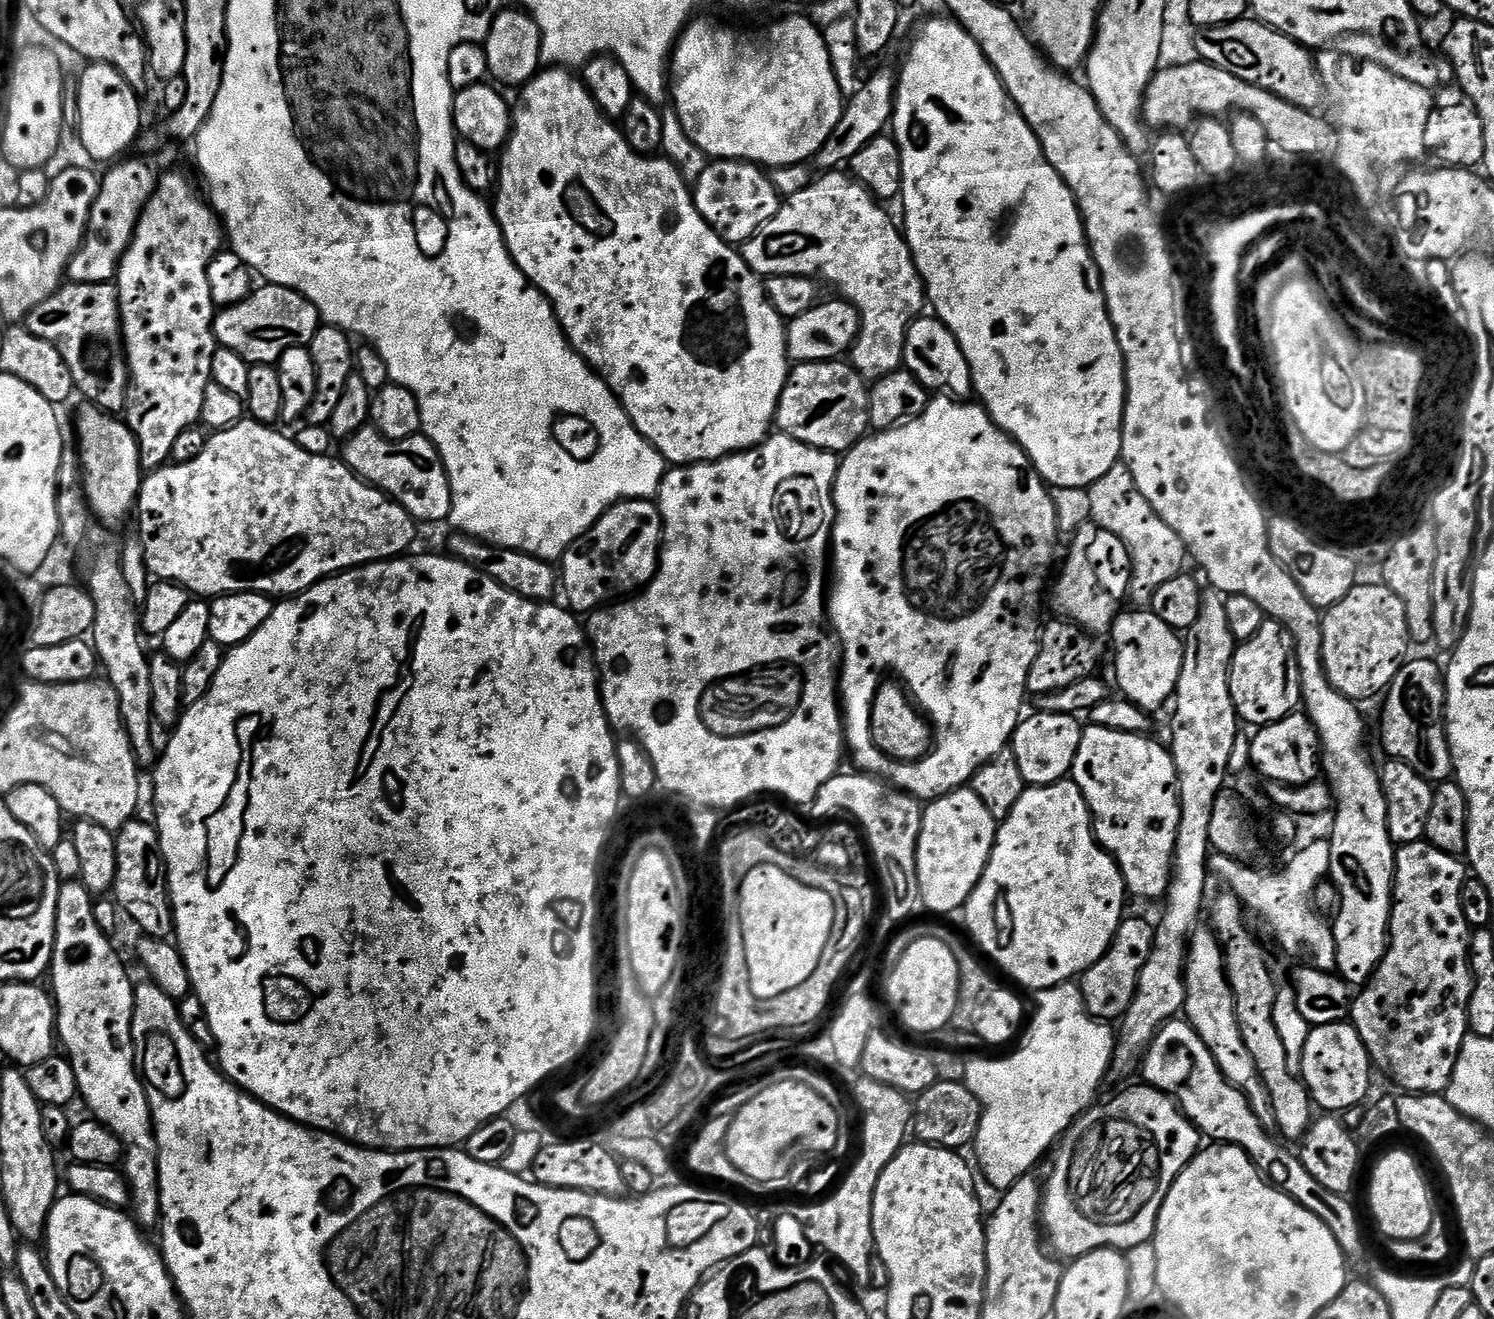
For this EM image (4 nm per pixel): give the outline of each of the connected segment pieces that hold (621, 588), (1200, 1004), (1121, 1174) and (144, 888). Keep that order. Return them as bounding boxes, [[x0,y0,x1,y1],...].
[[562,499,664,614],[1183,926,1276,1130],[1042,1086,1202,1258],[114,818,176,941]]

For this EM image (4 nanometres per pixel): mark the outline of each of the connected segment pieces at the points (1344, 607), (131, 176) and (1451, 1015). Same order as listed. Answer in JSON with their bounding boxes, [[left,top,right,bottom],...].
[[1322,582,1410,702],[66,159,158,284],[1350,839,1474,1093]]

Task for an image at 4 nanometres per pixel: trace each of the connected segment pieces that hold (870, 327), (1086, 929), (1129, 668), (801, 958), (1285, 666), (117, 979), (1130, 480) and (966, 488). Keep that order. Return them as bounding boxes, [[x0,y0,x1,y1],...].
[[742,170,925,381],[962,778,1126,990],[1110,610,1185,713],[738,866,834,998],[1228,619,1301,726],[50,879,161,1226],[1088,462,1186,605],[826,394,1062,802]]

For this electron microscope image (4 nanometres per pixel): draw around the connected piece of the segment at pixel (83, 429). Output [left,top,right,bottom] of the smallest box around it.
[76,403,142,526]

